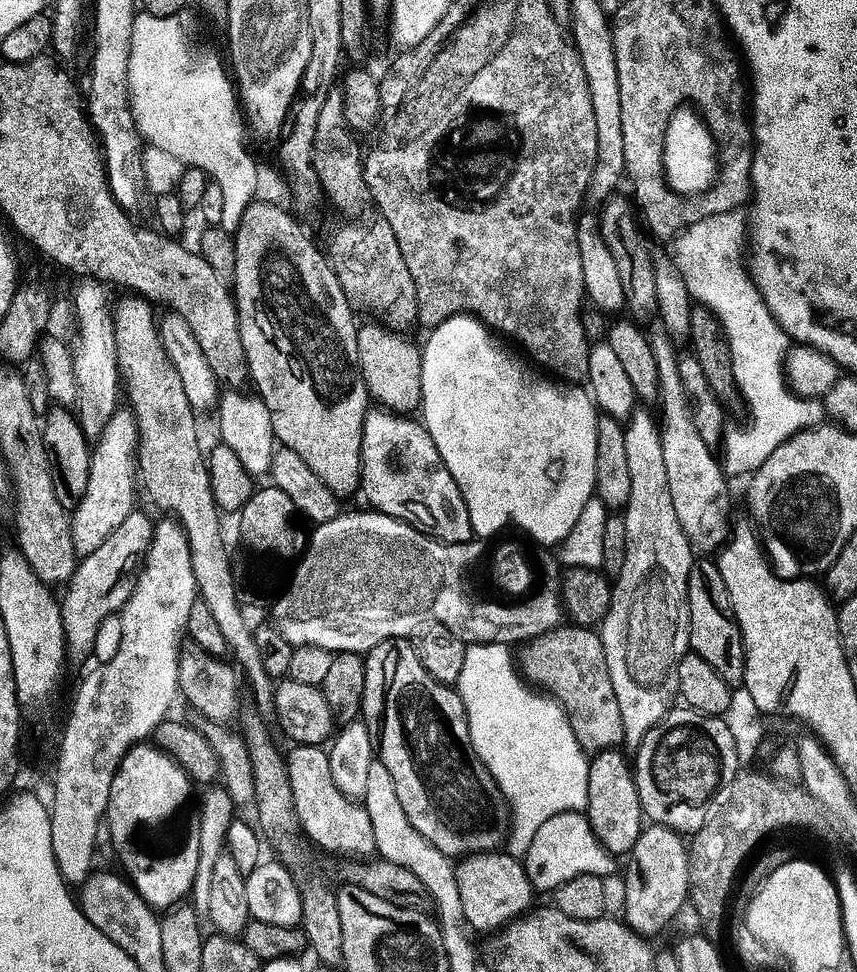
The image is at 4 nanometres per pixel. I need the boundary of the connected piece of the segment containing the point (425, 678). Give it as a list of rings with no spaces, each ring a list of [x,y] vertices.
[[[405,638],[392,639],[374,648],[367,656],[362,668],[366,672],[365,688],[363,694],[361,717],[367,723],[367,729],[378,749],[378,762],[390,770],[390,775],[394,777],[394,786],[398,789],[398,798],[402,802],[402,810],[406,810],[406,818],[410,818],[410,826],[426,838],[439,852],[449,858],[463,858],[465,856],[479,856],[482,852],[495,852],[505,847],[508,833],[512,826],[512,817],[509,815],[510,809],[508,801],[505,800],[502,790],[496,785],[496,780],[490,774],[490,770],[480,761],[478,754],[472,745],[470,738],[470,726],[468,725],[468,715],[466,706],[462,702],[459,691],[455,687],[438,682],[428,675],[426,666],[422,666],[421,658],[416,652],[415,645]]]

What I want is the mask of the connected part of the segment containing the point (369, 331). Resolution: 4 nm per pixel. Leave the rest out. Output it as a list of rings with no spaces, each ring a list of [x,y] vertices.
[[[383,323],[359,325],[358,350],[360,351],[360,365],[364,381],[368,387],[369,397],[376,400],[377,405],[383,406],[387,411],[397,414],[412,414],[424,403],[422,394],[422,362],[424,353],[421,345],[407,340],[407,335],[393,331]]]

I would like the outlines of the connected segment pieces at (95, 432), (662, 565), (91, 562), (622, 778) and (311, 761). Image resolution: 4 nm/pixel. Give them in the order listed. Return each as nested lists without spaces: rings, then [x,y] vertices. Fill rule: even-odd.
[[[95,278],[83,279],[80,284],[74,296],[79,334],[76,344],[74,342],[72,346],[77,380],[74,408],[83,433],[90,442],[98,442],[120,409],[122,375],[118,366],[114,312],[107,292],[109,289]]]
[[[637,410],[633,412],[631,420],[627,421],[626,427],[626,455],[630,461],[630,478],[634,478],[631,500],[623,513],[628,539],[626,566],[622,566],[620,575],[615,577],[616,589],[612,592],[612,605],[604,616],[604,625],[599,625],[598,631],[606,650],[606,662],[610,670],[610,682],[614,682],[618,710],[622,714],[624,744],[634,748],[633,750],[640,750],[645,747],[646,734],[650,734],[650,730],[663,722],[678,700],[678,666],[692,646],[688,587],[694,563],[694,545],[684,533],[682,523],[675,514],[657,417]]]
[[[135,510],[120,528],[116,528],[112,532],[112,535],[98,551],[79,563],[78,569],[67,585],[66,591],[69,591],[61,601],[64,615],[64,639],[68,642],[68,655],[73,661],[84,660],[87,656],[91,657],[95,653],[98,630],[102,626],[102,622],[106,622],[106,618],[119,615],[131,600],[142,563],[147,559],[149,548],[153,542],[155,525],[155,521],[151,521],[148,515],[142,513],[141,510]]]
[[[623,751],[597,752],[591,757],[589,770],[589,802],[586,815],[598,842],[611,856],[627,858],[632,855],[638,838],[644,833],[646,817],[640,805],[636,773]]]
[[[296,746],[292,750],[292,753],[287,753],[286,759],[290,786],[293,788],[294,810],[303,835],[313,845],[318,844],[340,856],[375,857],[376,839],[370,814],[363,803],[351,800],[342,794],[342,790],[338,790],[338,782],[334,782],[334,773],[330,770],[328,752],[323,747]]]

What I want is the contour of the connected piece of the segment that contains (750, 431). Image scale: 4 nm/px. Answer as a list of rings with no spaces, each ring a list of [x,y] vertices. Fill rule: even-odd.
[[[736,212],[722,214],[714,220],[716,226],[716,245],[712,252],[708,249],[707,227],[691,227],[683,233],[680,242],[680,260],[678,267],[684,275],[686,286],[690,290],[693,301],[697,305],[708,308],[721,322],[724,332],[728,337],[730,350],[733,354],[734,378],[737,379],[737,390],[746,410],[752,415],[752,424],[740,428],[737,432],[729,431],[726,436],[726,449],[728,453],[723,458],[723,470],[729,476],[750,476],[757,468],[761,468],[791,436],[797,436],[806,428],[816,428],[825,423],[826,415],[823,403],[820,400],[805,400],[803,396],[797,396],[790,390],[787,376],[784,374],[784,357],[788,355],[790,337],[784,332],[782,326],[774,318],[769,310],[764,296],[760,293],[760,287],[756,284],[754,276],[746,267],[746,237],[750,232],[750,224]]]

